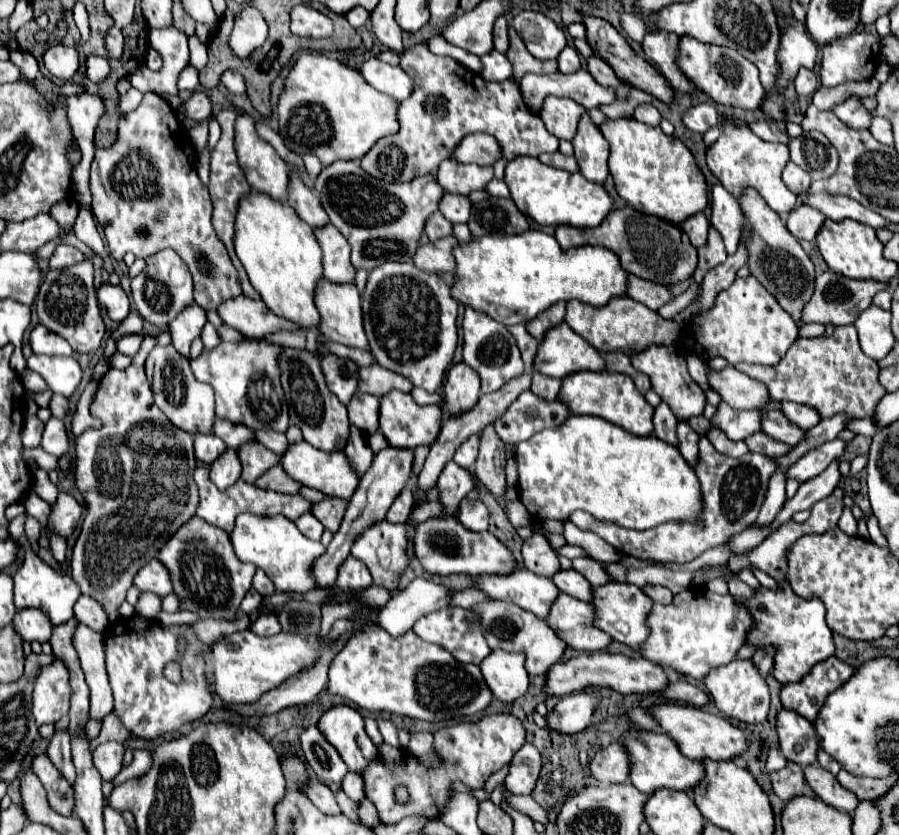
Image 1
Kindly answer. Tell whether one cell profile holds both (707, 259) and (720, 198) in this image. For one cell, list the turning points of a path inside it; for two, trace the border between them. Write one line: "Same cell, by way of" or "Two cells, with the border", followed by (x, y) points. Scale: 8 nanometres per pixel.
Two cells, with the border (711, 228), (717, 230), (717, 232), (721, 235), (722, 241), (724, 242), (728, 255)

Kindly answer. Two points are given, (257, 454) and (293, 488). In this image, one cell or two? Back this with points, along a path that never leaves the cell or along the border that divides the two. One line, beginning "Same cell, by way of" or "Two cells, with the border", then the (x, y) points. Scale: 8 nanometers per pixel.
Two cells, with the border (254, 484), (257, 481), (257, 478), (260, 478), (263, 474), (265, 474), (267, 470), (270, 470), (270, 467), (278, 465)

